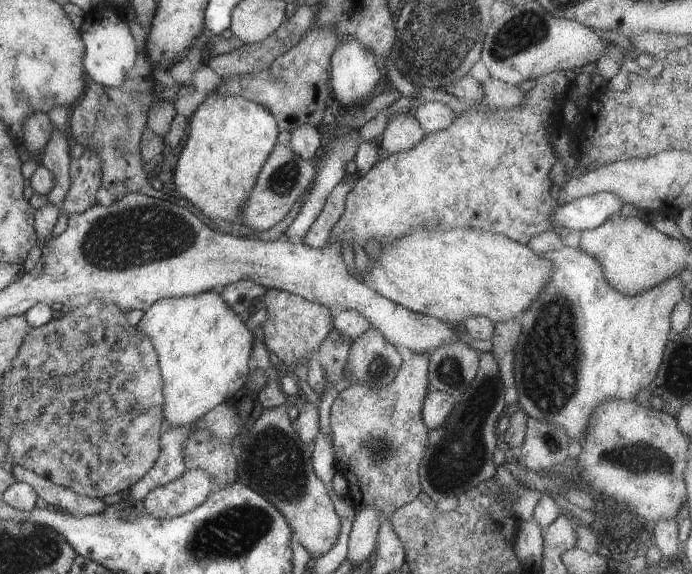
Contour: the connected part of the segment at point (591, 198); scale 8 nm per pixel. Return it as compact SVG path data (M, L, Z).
M603 191L572 199L563 206L558 206L552 213L550 230L557 232L561 227L570 231L595 228L613 213L617 214L623 203L615 193Z

